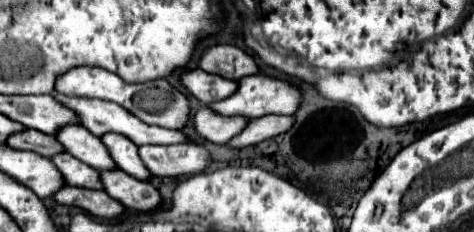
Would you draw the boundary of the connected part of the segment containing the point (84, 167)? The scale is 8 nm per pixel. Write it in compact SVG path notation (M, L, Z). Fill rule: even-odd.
M68 152L58 154L56 158L52 158L52 162L58 166L58 170L62 172L62 176L64 176L64 180L66 180L68 186L104 190L102 180L100 180L100 172L94 170L92 166L76 160L76 158L70 156Z

